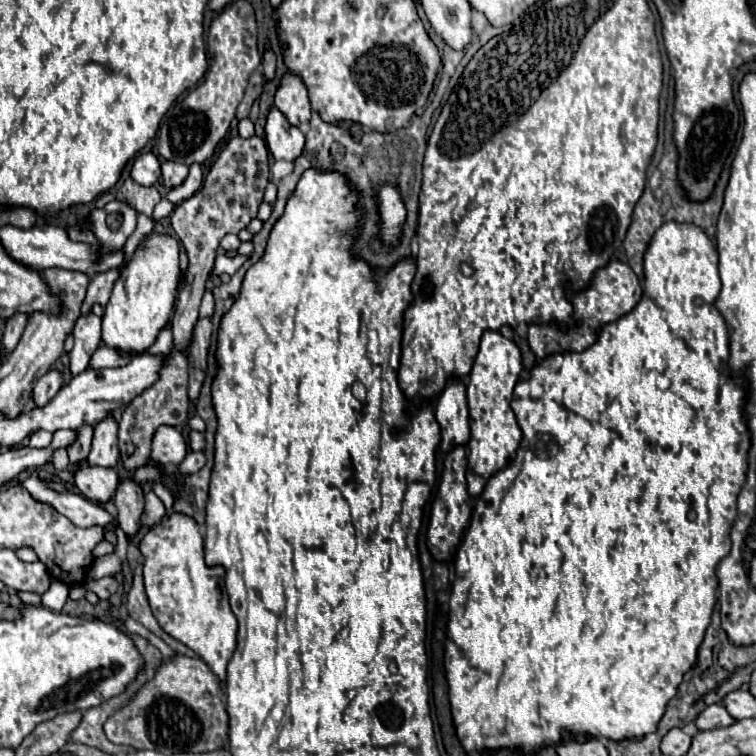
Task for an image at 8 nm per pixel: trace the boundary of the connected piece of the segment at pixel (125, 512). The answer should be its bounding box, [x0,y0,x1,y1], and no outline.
[113,480,145,536]

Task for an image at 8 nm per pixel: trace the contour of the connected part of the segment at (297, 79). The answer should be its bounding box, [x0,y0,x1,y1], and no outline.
[275,72,311,126]

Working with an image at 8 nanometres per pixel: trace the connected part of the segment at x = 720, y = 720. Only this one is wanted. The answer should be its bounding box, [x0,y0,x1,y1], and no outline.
[695,704,735,730]

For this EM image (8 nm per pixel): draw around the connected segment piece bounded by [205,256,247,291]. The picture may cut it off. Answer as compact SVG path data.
M217 256L217 258L215 258L215 268L212 269L207 278L205 289L212 291L215 287L213 281L215 276L219 276L221 273L233 274L245 260L247 260L247 256L235 256L235 258Z

